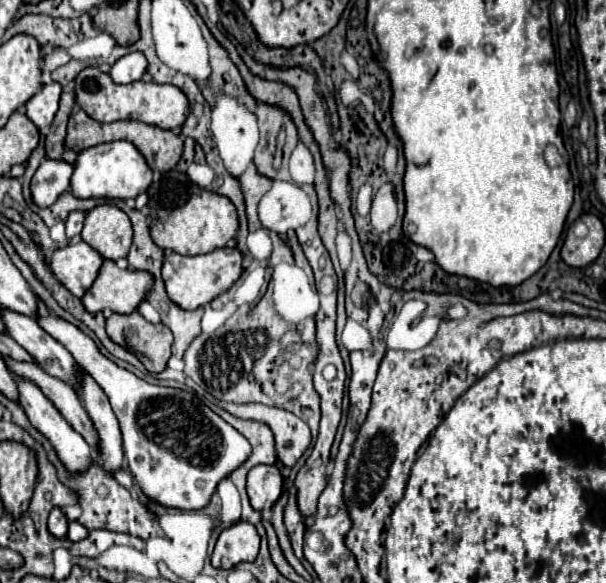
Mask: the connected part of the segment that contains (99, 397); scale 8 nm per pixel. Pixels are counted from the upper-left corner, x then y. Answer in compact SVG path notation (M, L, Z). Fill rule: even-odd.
M87 376L87 382L83 382L83 390L79 390L79 398L99 434L99 456L105 464L105 470L121 468L123 466L121 430L105 392L91 376Z

